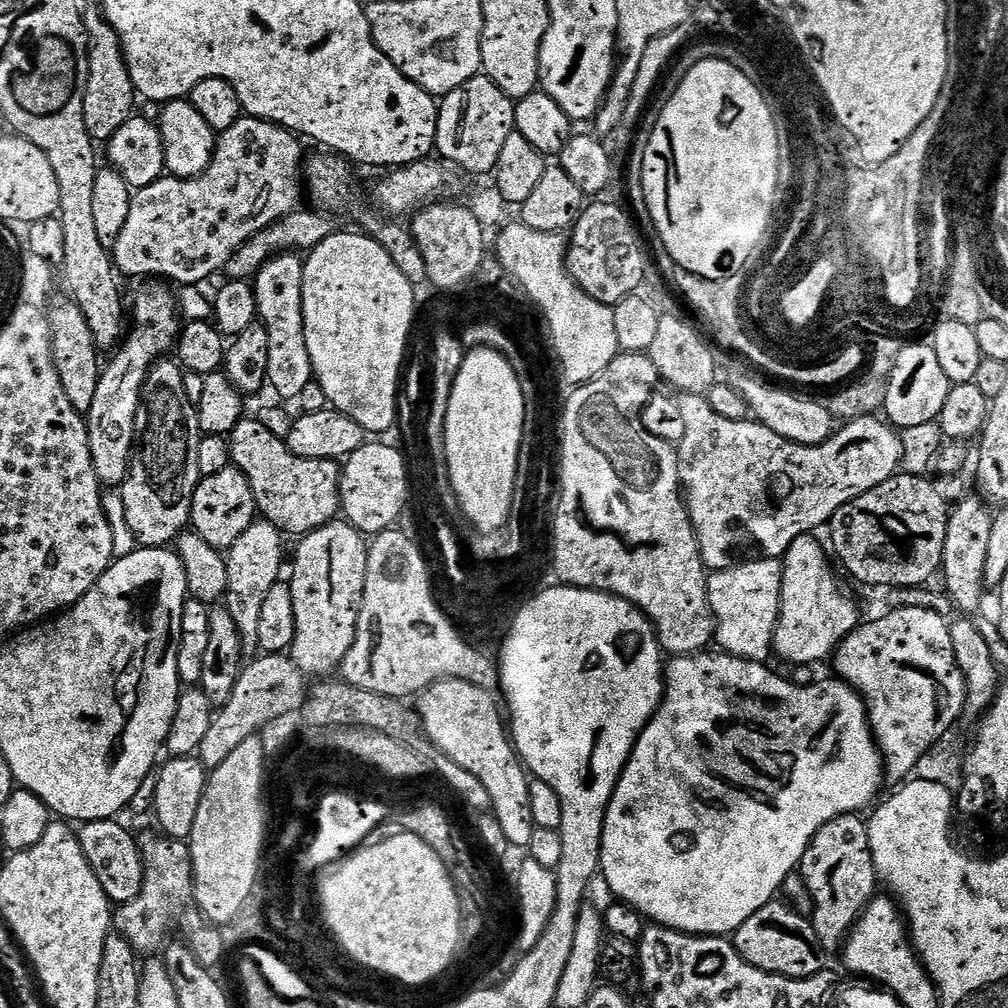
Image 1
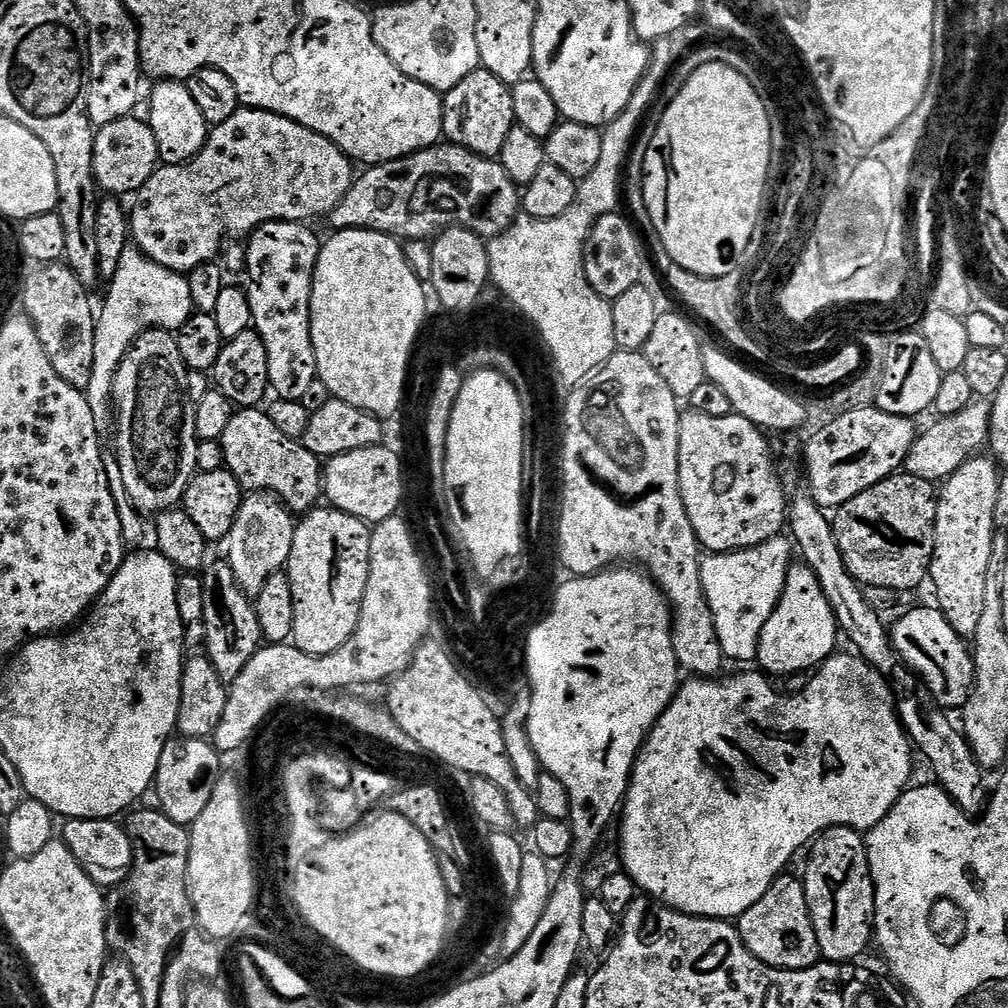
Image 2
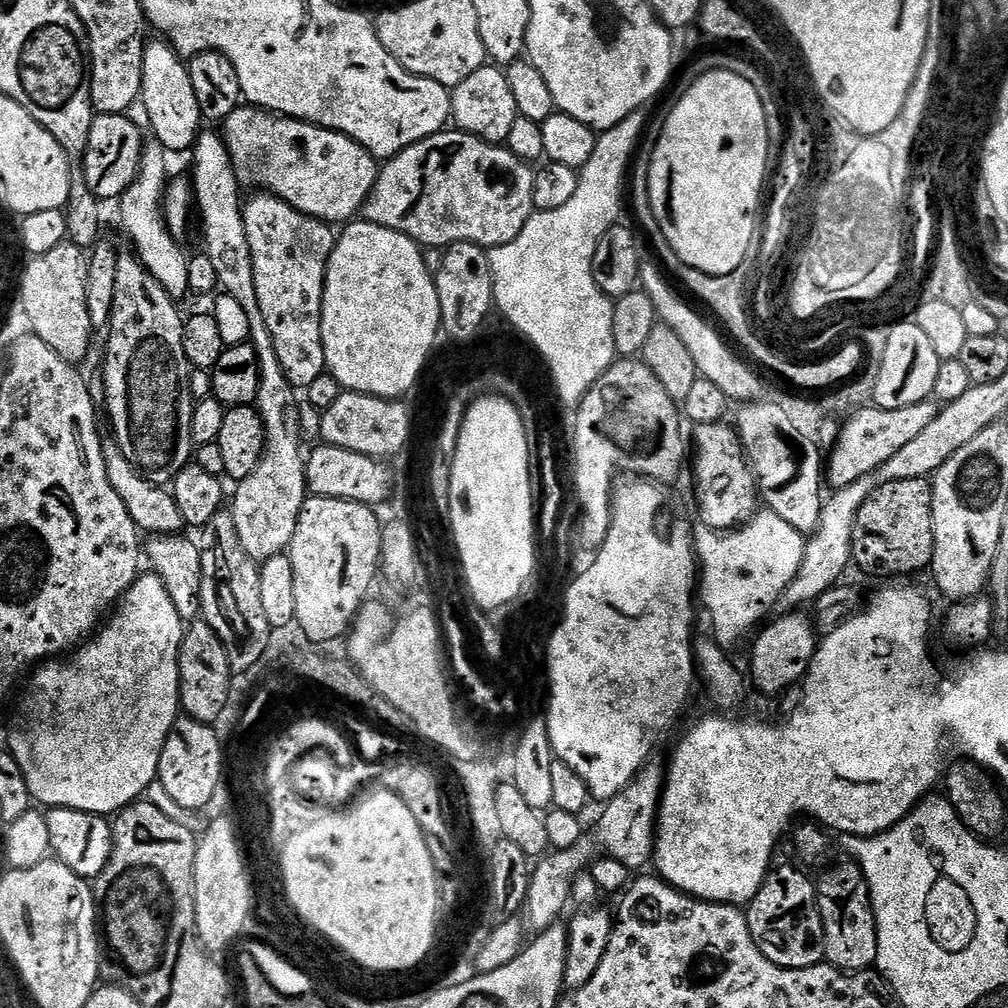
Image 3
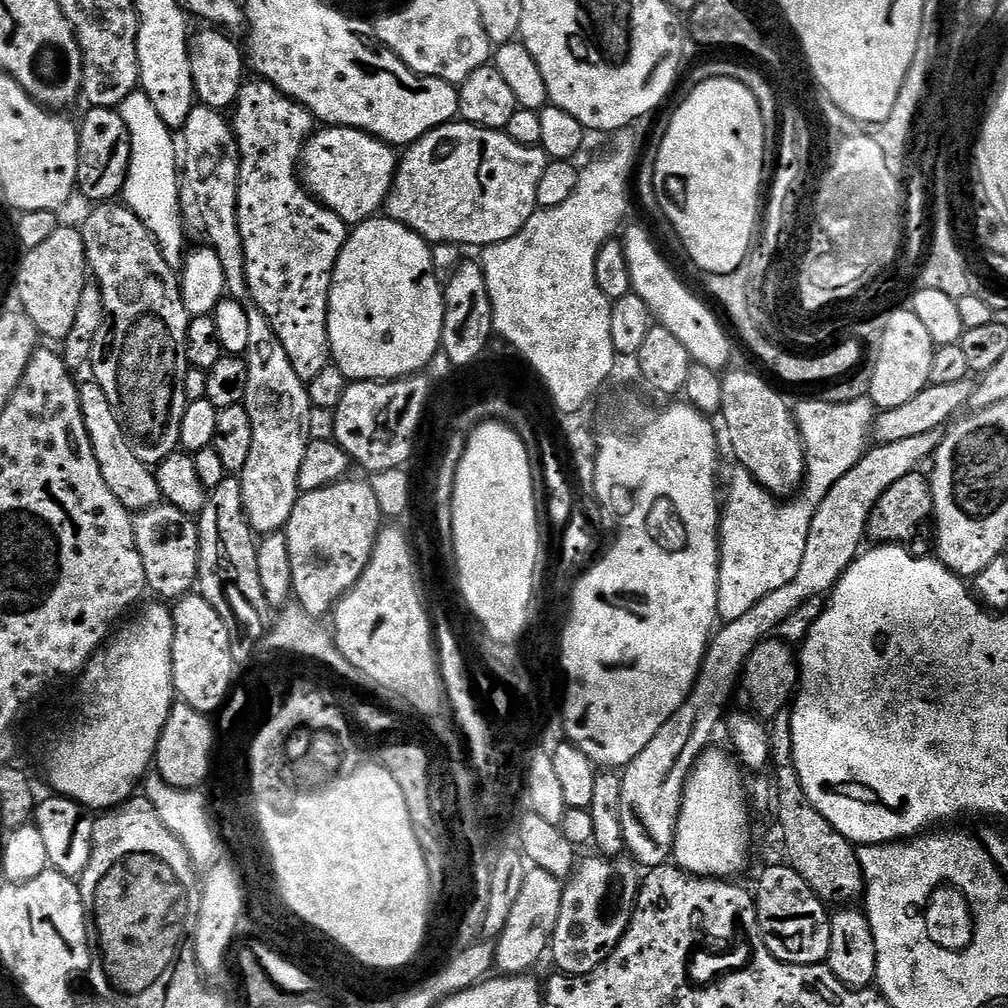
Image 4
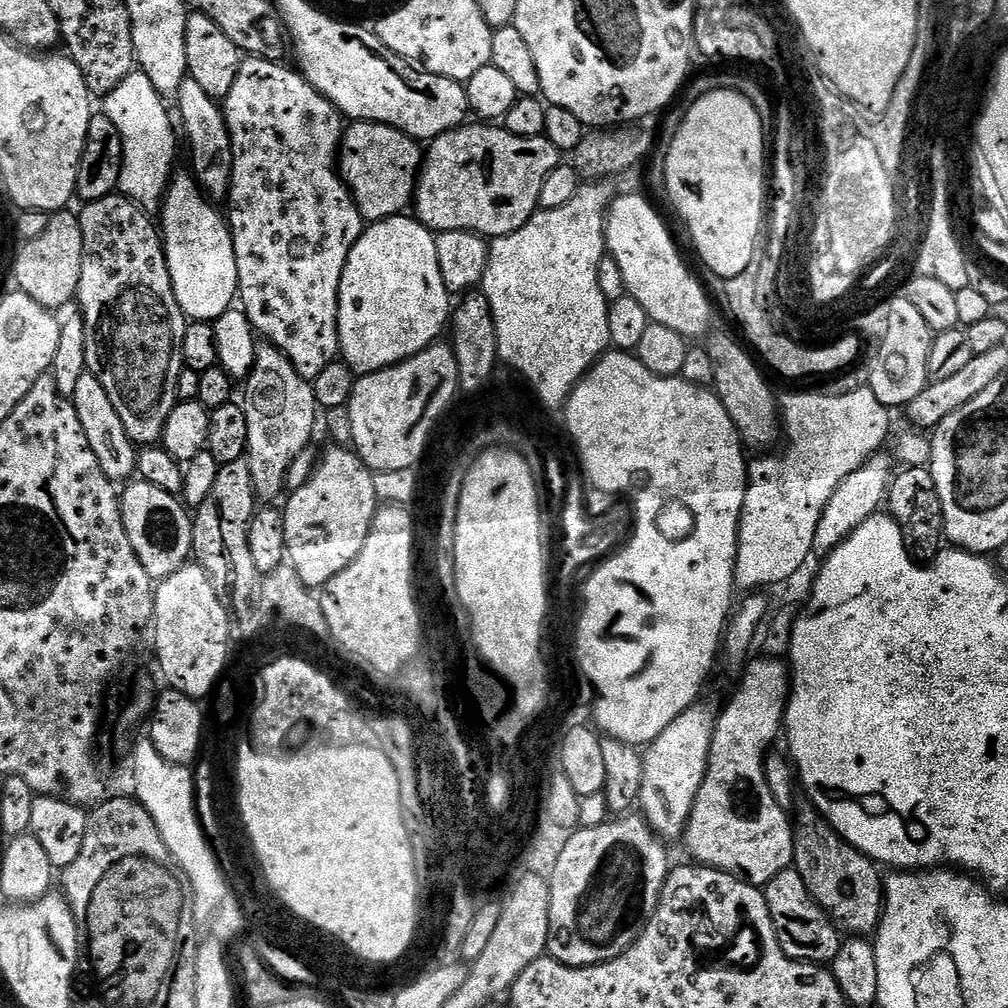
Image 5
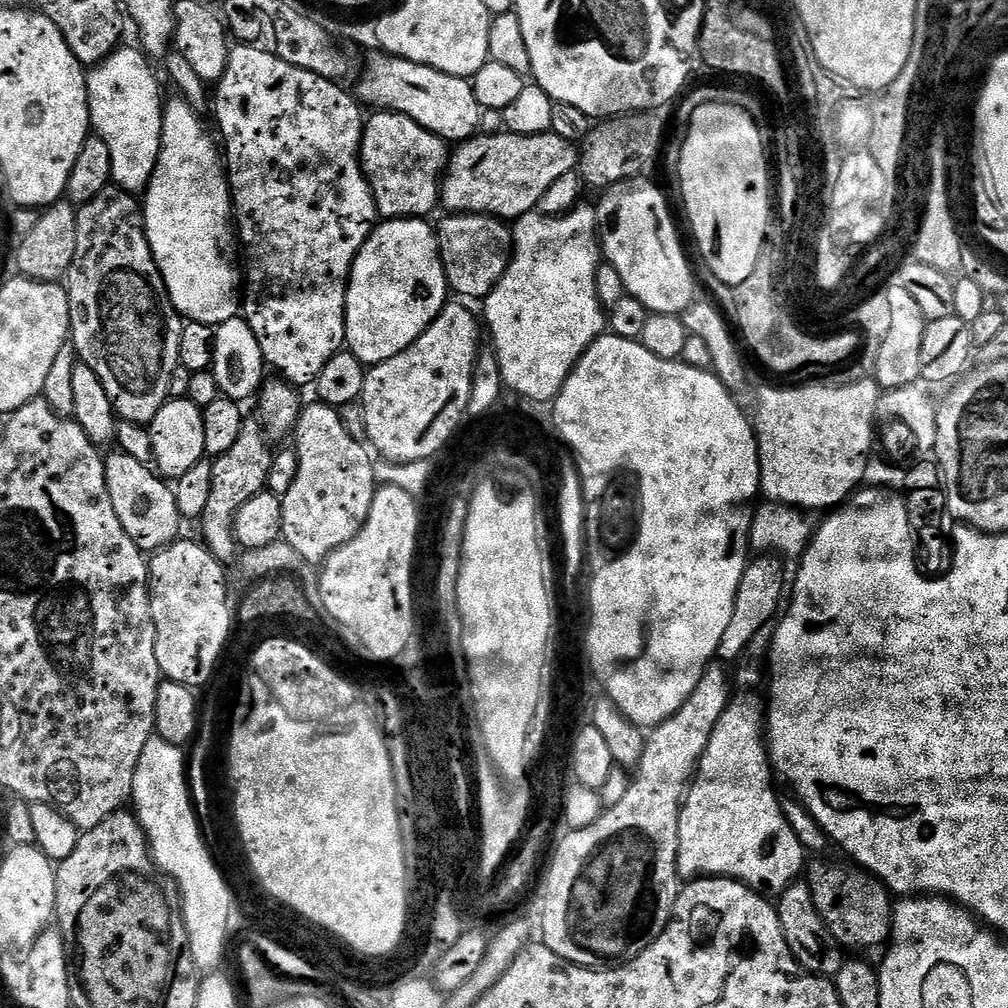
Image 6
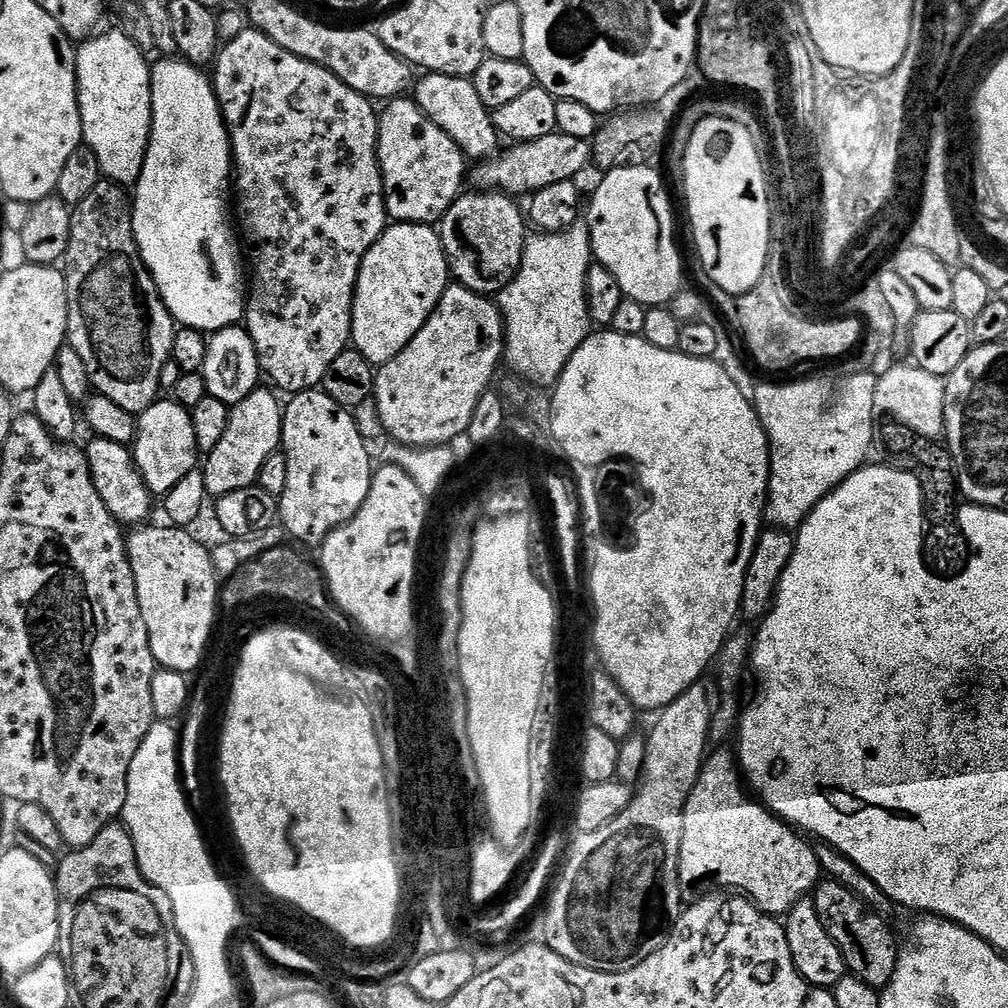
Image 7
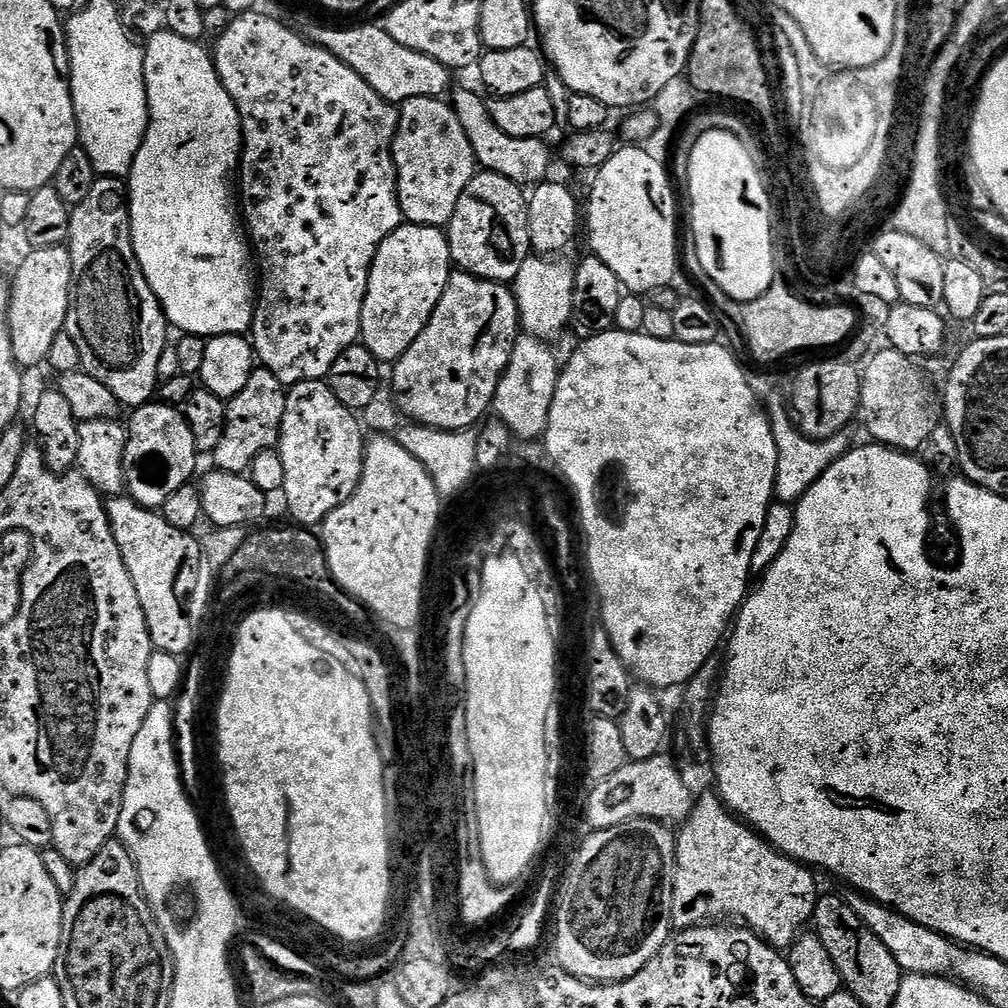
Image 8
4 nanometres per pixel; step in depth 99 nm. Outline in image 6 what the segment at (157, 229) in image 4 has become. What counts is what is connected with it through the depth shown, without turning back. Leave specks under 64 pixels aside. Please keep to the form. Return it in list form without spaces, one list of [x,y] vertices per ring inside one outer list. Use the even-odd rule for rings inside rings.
[[[121,46],[107,56],[102,63],[88,72],[88,109],[92,119],[90,128],[95,135],[106,142],[110,149],[112,184],[124,192],[140,194],[147,189],[150,178],[158,166],[158,154],[162,146],[162,122],[164,121],[165,101],[160,100],[160,84],[156,72],[151,68],[149,57],[139,47]]]

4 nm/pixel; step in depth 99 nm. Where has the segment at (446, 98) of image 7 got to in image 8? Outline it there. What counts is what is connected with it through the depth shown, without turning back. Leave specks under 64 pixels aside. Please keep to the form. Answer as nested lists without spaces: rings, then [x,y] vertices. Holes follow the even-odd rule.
[[[476,92],[458,93],[454,107],[476,152],[477,165],[483,171],[504,175],[521,186],[535,186],[549,179],[548,167],[552,164],[552,152],[544,145],[543,139],[510,138],[510,134],[498,130],[498,126],[494,126],[494,118],[490,118],[485,97],[480,97]]]

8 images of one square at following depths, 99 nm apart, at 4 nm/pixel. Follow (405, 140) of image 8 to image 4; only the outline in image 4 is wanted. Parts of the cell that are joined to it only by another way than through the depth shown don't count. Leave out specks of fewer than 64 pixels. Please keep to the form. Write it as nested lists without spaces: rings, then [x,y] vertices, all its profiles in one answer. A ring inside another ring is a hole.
[[[324,126],[313,131],[304,144],[302,153],[302,179],[304,187],[338,218],[342,218],[345,224],[355,226],[364,220],[373,219],[376,212],[385,207],[388,202],[388,195],[392,189],[392,183],[396,177],[396,165],[398,163],[398,152],[393,145],[384,140],[379,140],[376,136],[371,136],[369,132],[364,132],[361,128],[338,128],[335,126]]]

